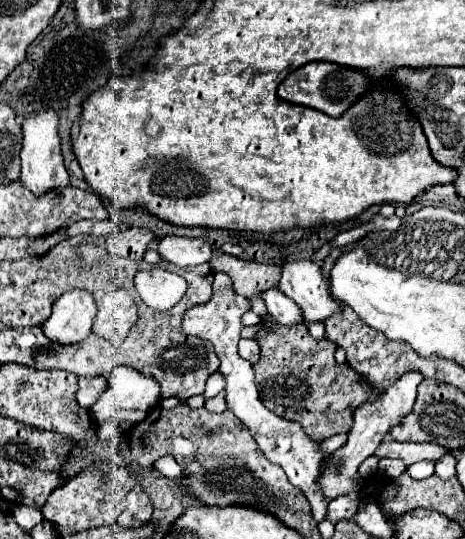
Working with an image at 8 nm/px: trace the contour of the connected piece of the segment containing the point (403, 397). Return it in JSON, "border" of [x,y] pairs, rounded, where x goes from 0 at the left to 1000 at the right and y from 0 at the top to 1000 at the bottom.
{"border":[[[873,692],[830,729],[822,729],[813,748],[787,748],[761,763],[761,785],[748,800],[748,818],[731,833],[723,833],[714,844],[705,844],[705,852],[697,855],[697,866],[692,866],[697,874],[688,874],[688,885],[684,885],[688,907],[697,911],[692,918],[701,926],[723,926],[731,918],[766,915],[778,907],[778,892],[770,896],[770,878],[766,878],[770,863],[809,837],[809,829],[817,826],[817,818],[834,803],[834,796],[843,788],[852,788],[865,777],[865,770],[873,770],[877,759],[886,759],[890,740],[895,740],[895,718],[903,707],[908,707],[903,692]]]}

